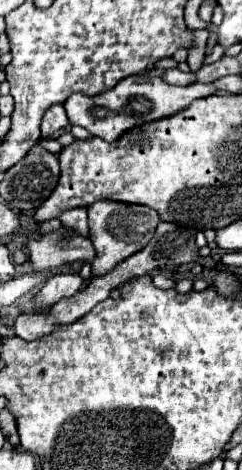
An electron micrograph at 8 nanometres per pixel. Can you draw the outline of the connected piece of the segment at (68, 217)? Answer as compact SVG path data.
M76 207L76 209L68 209L64 211L60 217L64 227L72 229L76 235L82 235L82 237L88 237L88 219L86 219L86 207Z

